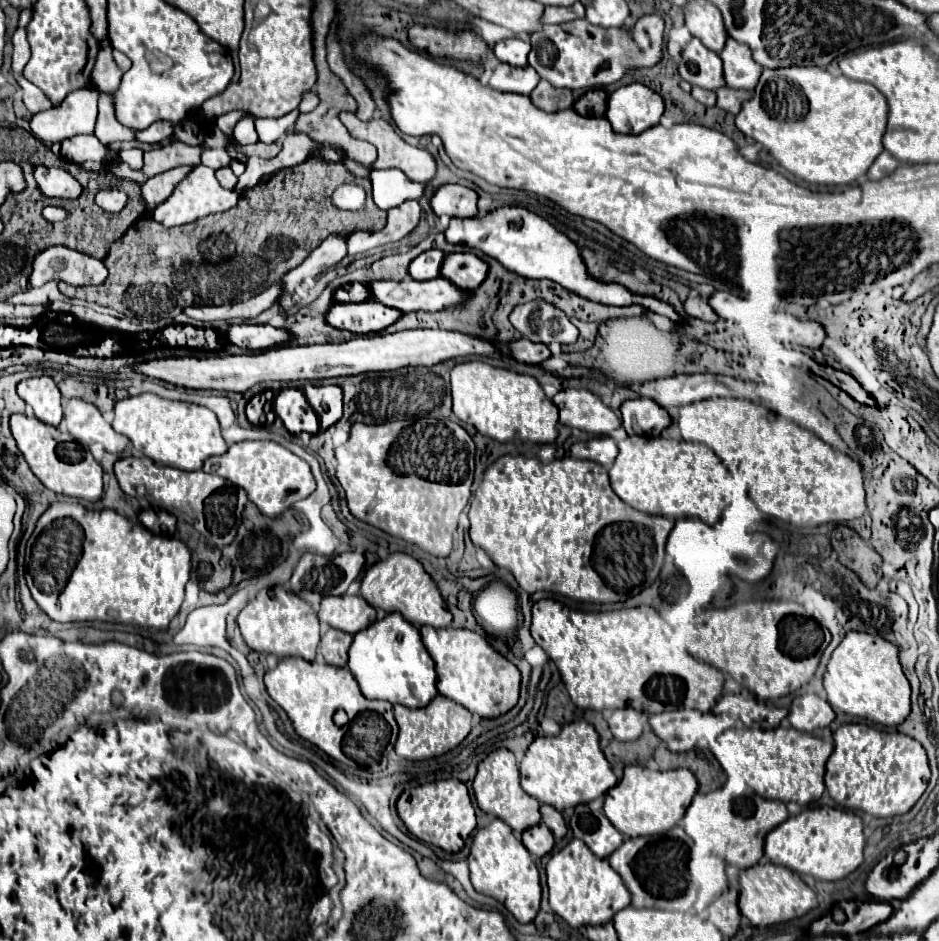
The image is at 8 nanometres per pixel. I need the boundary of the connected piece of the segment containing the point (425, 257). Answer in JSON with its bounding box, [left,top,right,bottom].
[408,250,446,280]

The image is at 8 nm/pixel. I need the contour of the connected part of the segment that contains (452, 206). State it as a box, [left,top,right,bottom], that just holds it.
[432,184,478,218]

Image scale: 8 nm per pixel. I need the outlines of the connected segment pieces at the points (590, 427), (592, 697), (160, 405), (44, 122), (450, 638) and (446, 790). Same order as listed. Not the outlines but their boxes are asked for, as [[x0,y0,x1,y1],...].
[[552,388,620,434],[532,600,724,716],[112,394,228,470],[30,90,98,144],[420,628,520,718],[396,780,476,852]]

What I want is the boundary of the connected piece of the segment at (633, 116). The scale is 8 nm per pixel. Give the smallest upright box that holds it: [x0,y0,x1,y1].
[606,82,664,134]

